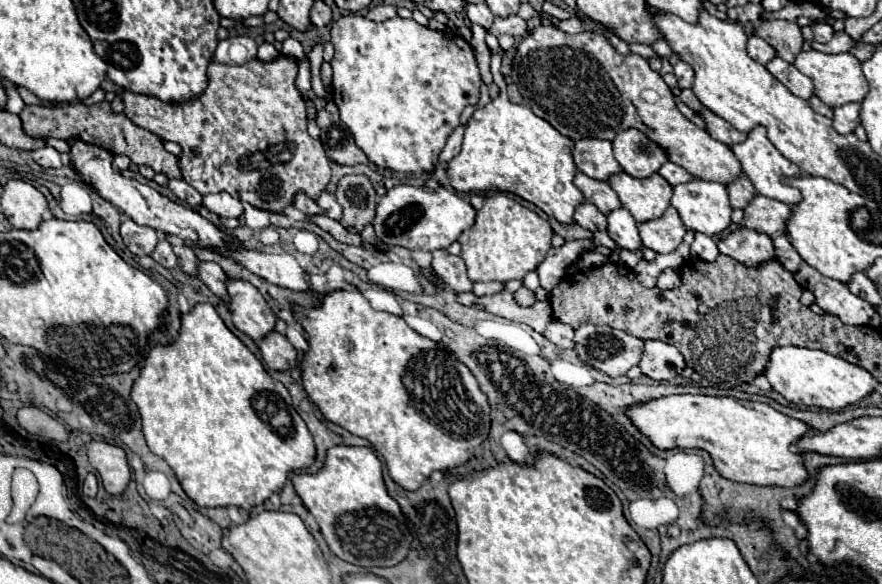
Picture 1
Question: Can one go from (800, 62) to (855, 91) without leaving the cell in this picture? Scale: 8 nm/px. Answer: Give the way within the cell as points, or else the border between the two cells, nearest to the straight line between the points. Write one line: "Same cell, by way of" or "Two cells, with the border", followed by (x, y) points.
Same cell, by way of (824, 78), (855, 84)

